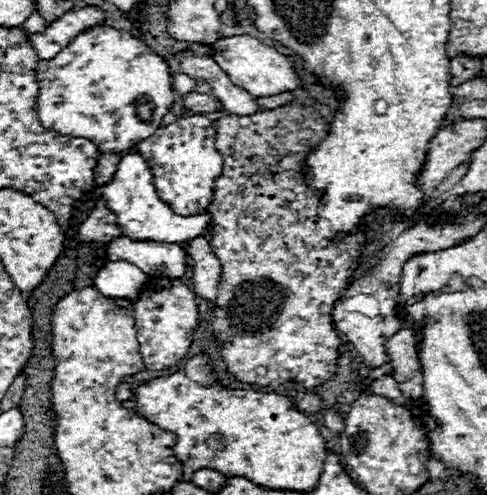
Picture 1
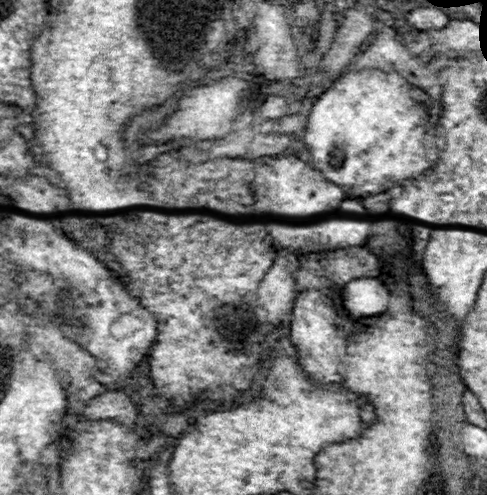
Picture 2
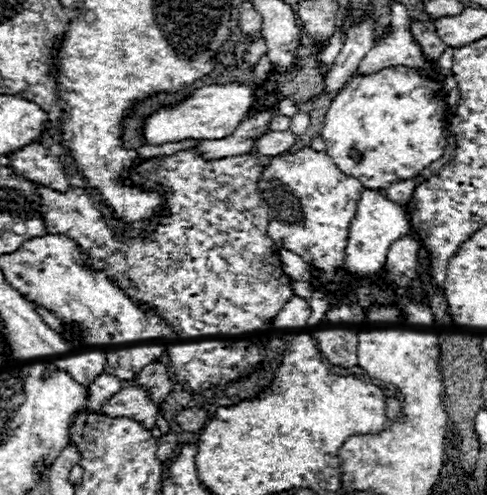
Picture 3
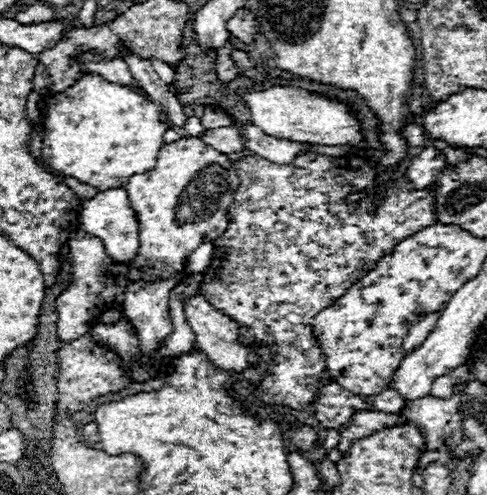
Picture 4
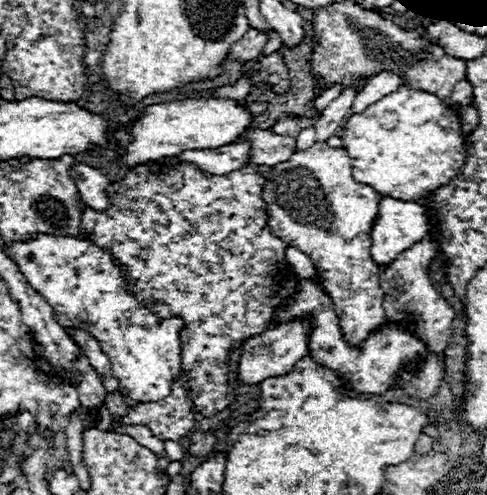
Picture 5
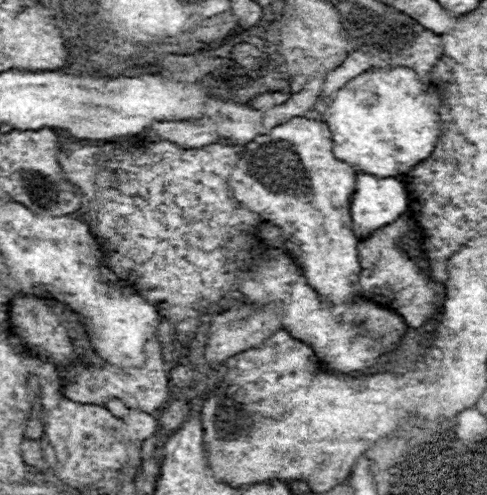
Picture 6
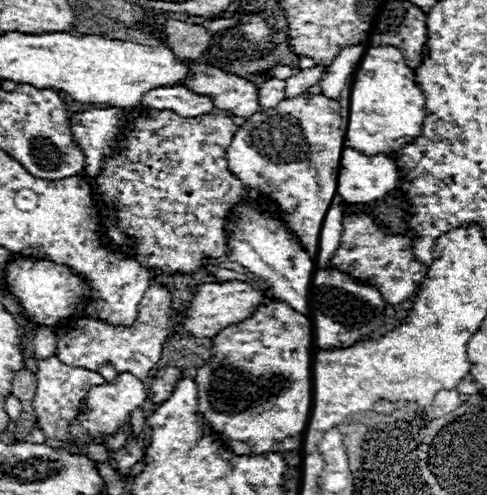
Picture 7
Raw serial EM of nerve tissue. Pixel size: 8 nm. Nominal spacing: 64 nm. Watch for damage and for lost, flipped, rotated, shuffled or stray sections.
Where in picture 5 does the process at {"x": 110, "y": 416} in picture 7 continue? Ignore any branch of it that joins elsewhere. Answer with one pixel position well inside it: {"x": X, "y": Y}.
{"x": 174, "y": 450}

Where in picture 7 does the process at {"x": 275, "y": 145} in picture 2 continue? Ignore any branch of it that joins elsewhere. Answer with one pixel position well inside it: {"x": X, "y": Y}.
{"x": 233, "y": 94}

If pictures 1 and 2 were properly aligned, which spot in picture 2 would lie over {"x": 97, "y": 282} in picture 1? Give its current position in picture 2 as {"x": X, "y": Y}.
{"x": 389, "y": 299}

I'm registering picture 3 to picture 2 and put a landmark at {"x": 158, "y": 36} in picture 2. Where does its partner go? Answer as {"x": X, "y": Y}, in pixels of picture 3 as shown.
{"x": 174, "y": 34}

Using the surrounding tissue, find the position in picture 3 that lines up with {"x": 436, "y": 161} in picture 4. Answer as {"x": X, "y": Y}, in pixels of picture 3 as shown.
{"x": 49, "y": 168}

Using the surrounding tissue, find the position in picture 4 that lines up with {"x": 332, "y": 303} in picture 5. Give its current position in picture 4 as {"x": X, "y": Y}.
{"x": 177, "y": 295}

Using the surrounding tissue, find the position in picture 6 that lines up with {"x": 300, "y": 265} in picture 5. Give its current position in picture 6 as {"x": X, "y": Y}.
{"x": 278, "y": 239}

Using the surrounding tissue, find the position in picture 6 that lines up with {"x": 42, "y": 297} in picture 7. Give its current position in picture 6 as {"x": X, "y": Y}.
{"x": 45, "y": 335}

